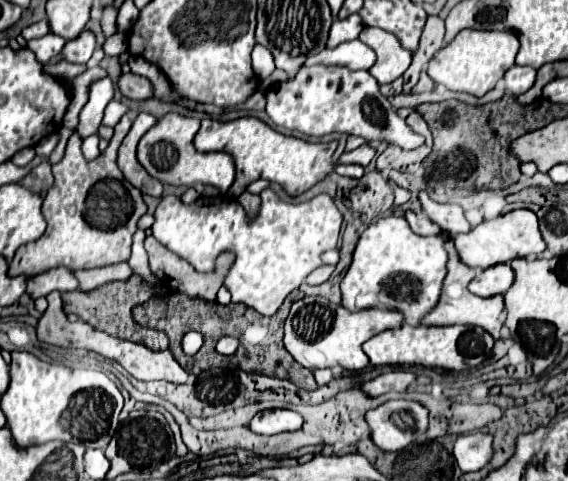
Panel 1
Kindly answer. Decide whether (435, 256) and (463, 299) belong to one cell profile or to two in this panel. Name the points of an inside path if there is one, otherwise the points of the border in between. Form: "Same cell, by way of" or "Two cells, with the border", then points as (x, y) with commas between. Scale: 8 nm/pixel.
Two cells, with the border (421, 325), (422, 318), (438, 305), (443, 283), (447, 276), (448, 253), (445, 247), (445, 239), (442, 238), (441, 234)

